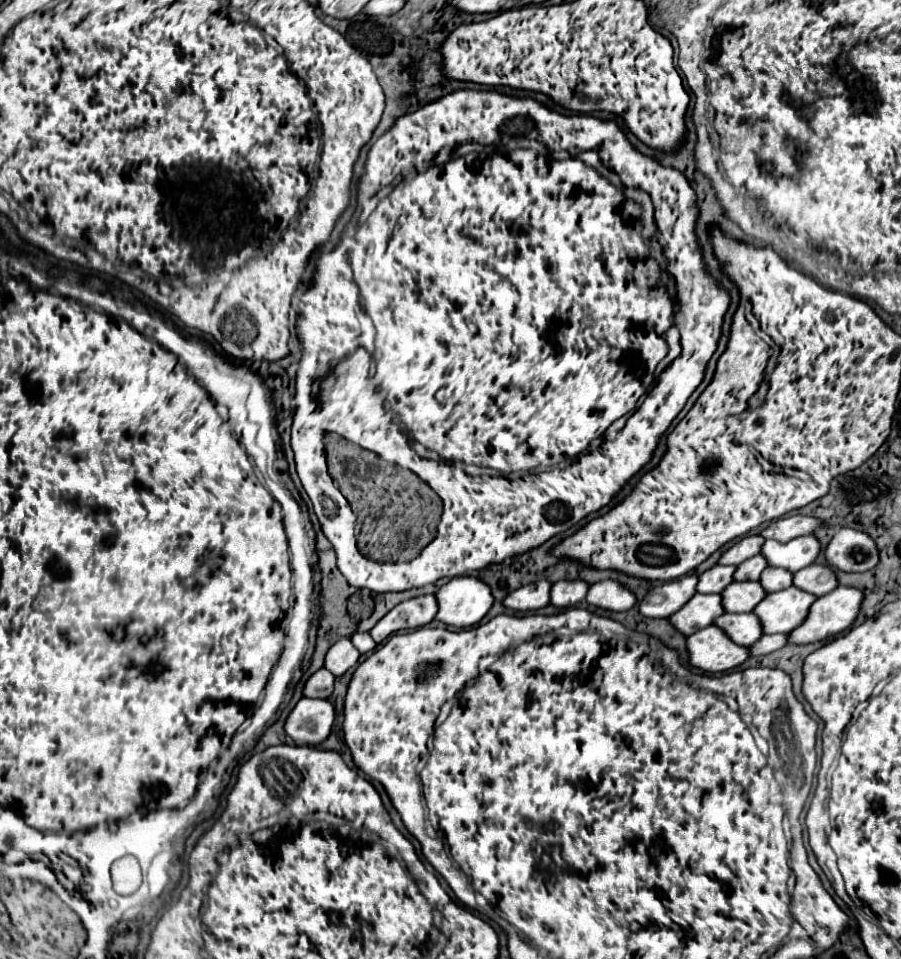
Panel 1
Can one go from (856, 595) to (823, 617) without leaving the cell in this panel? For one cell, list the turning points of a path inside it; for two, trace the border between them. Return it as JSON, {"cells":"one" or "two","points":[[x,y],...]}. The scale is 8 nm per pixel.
{"cells":"one","points":[[841,612]]}

